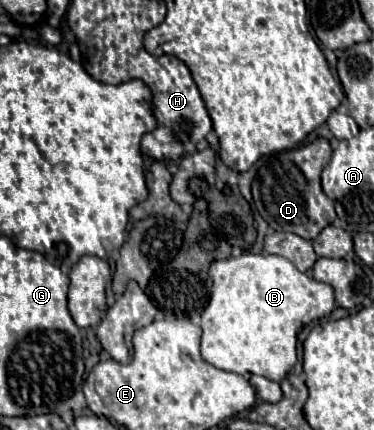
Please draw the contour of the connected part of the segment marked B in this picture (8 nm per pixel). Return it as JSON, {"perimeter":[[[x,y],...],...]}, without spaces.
{"perimeter":[[[243,250],[239,258],[215,260],[209,268],[213,292],[201,314],[201,356],[219,370],[259,374],[281,382],[297,362],[299,330],[335,308],[333,288],[299,272],[287,258]]]}

